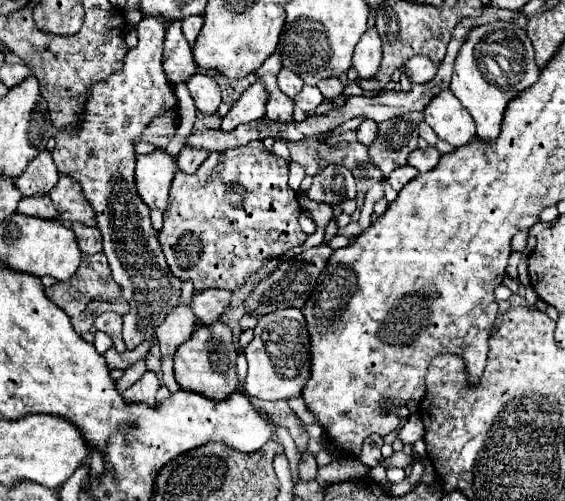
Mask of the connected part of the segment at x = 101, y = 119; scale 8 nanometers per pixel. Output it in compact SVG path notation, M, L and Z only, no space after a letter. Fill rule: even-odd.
M147 16L137 24L139 44L127 52L125 66L105 82L93 86L91 100L85 104L85 116L77 132L57 132L53 162L61 174L75 178L85 198L97 212L103 236L103 254L109 260L113 280L121 286L131 310L123 316L123 342L127 350L151 340L155 328L179 304L181 280L171 274L163 258L159 236L151 228L149 208L135 192L135 146L133 138L141 136L145 126L159 114L177 104L173 88L163 74L163 20Z

